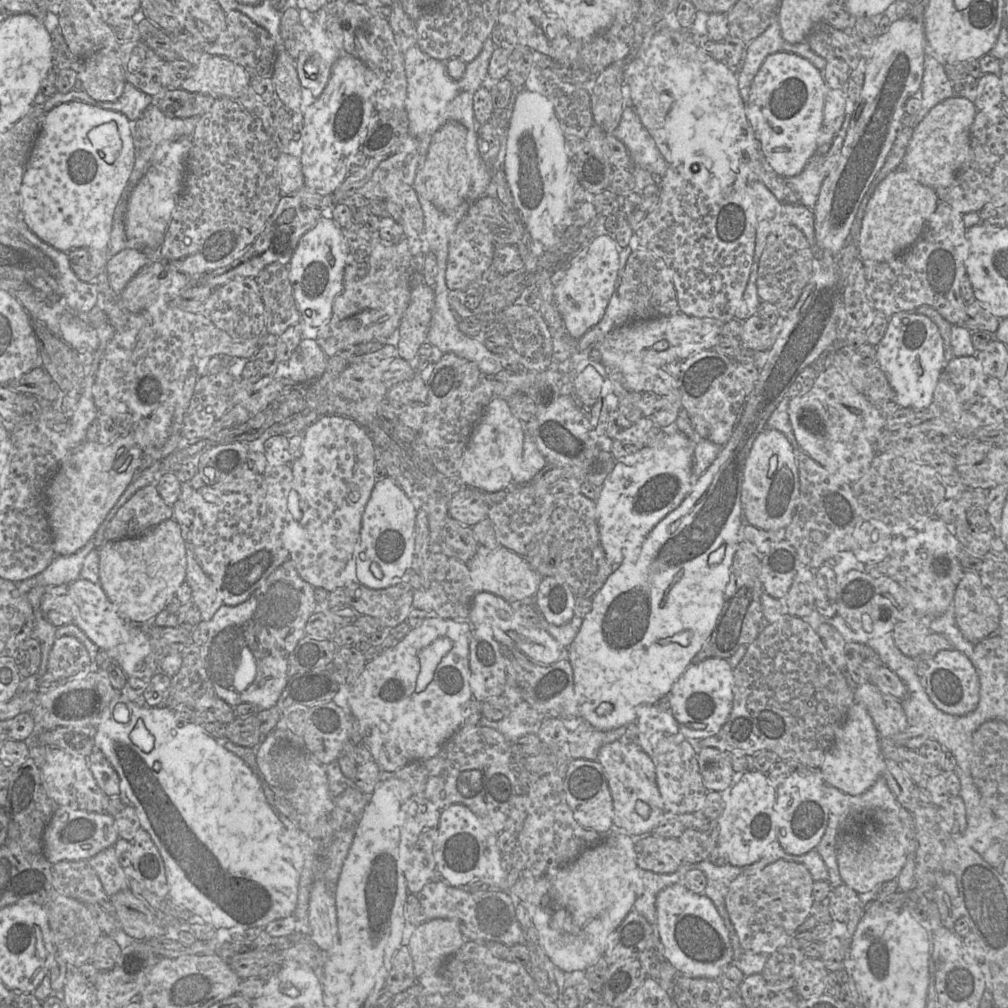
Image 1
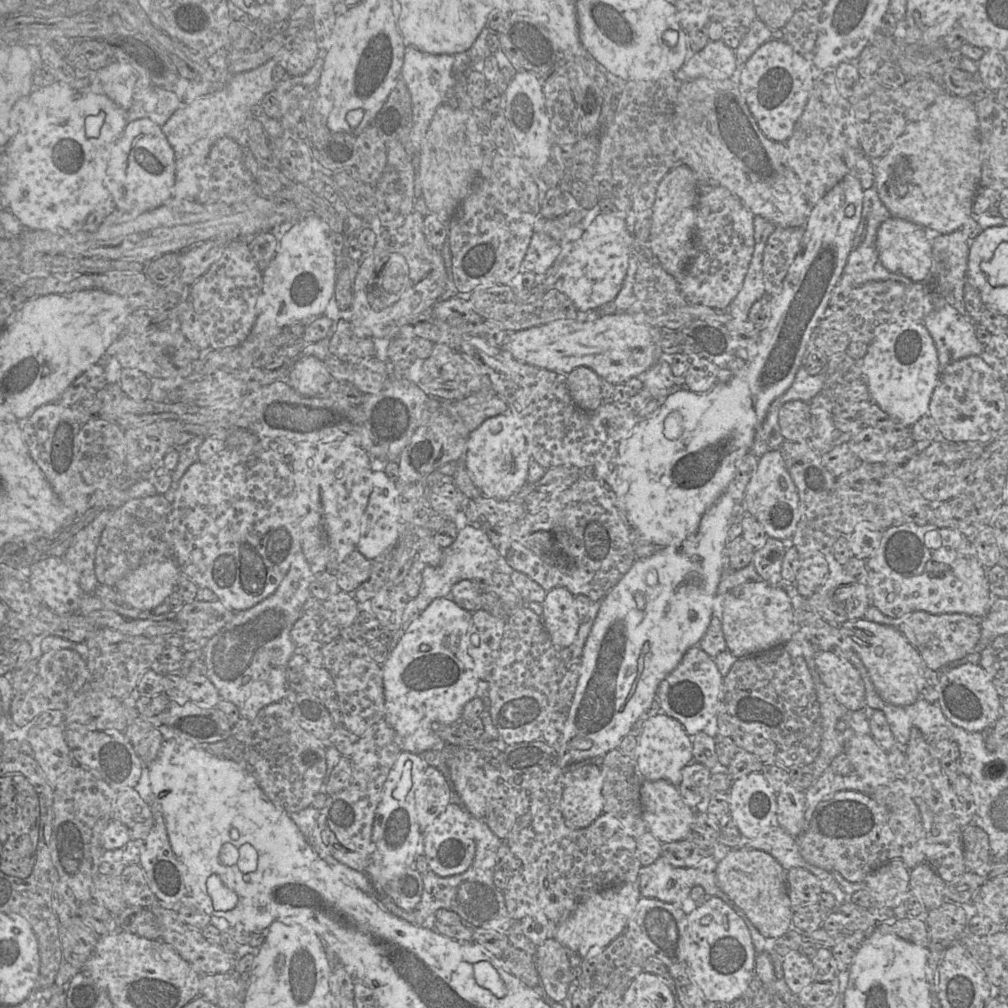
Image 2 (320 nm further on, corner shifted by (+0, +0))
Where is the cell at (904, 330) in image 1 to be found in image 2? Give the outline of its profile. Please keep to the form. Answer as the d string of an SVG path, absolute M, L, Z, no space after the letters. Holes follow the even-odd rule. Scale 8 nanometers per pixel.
M895 322L880 329L868 345L865 356L861 359L860 370L865 378L871 399L890 417L903 425L911 427L929 412L932 393L937 385L941 368L938 353L926 326L922 322Z

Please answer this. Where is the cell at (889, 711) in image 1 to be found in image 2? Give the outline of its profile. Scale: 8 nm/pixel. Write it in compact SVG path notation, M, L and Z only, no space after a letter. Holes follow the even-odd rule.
M819 651L815 662L821 680L841 705L849 711L866 708L864 682L860 672L849 659L840 658L833 651Z

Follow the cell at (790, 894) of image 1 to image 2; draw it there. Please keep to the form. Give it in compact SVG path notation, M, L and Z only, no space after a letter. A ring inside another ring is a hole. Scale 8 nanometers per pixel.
M793 867L786 871L786 884L788 896L792 906L792 913L793 908L796 906L818 903L819 896L823 891L816 876L807 869L801 867Z

